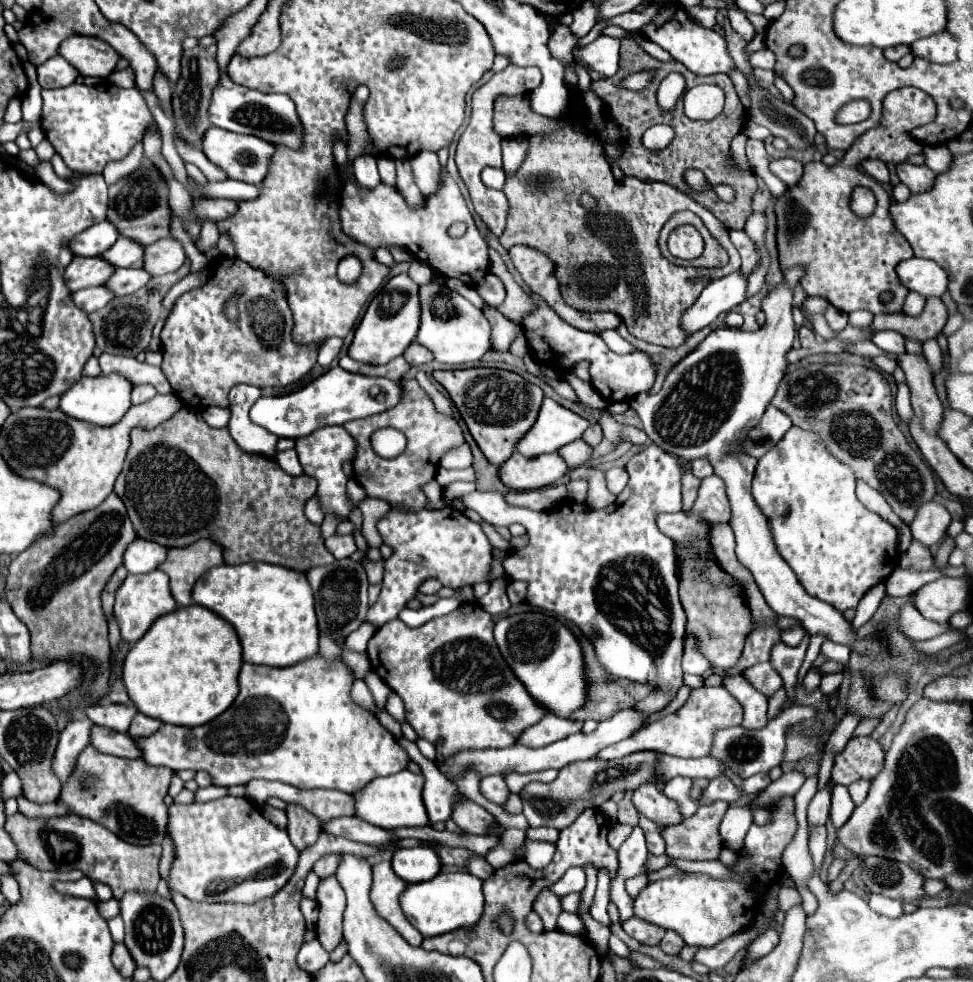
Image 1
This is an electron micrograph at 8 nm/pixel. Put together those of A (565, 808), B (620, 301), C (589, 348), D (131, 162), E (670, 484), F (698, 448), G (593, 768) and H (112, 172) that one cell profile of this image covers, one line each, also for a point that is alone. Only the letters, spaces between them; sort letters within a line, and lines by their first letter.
A G
B
C
D H
E
F

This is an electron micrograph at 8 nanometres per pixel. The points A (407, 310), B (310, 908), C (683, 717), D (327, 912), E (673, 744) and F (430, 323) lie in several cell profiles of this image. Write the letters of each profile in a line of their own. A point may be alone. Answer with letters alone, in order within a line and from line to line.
A
B
C E
D
F

